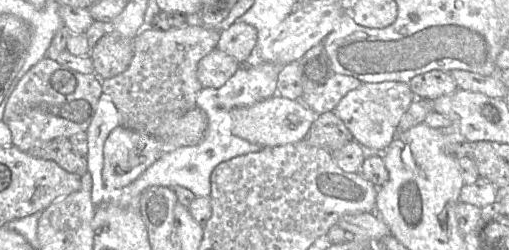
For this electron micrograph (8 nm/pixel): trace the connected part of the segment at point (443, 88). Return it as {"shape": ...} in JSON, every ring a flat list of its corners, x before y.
{"shape":[[440,70,419,74,407,84,417,98,430,100,452,94,458,89,458,85,451,74]]}

